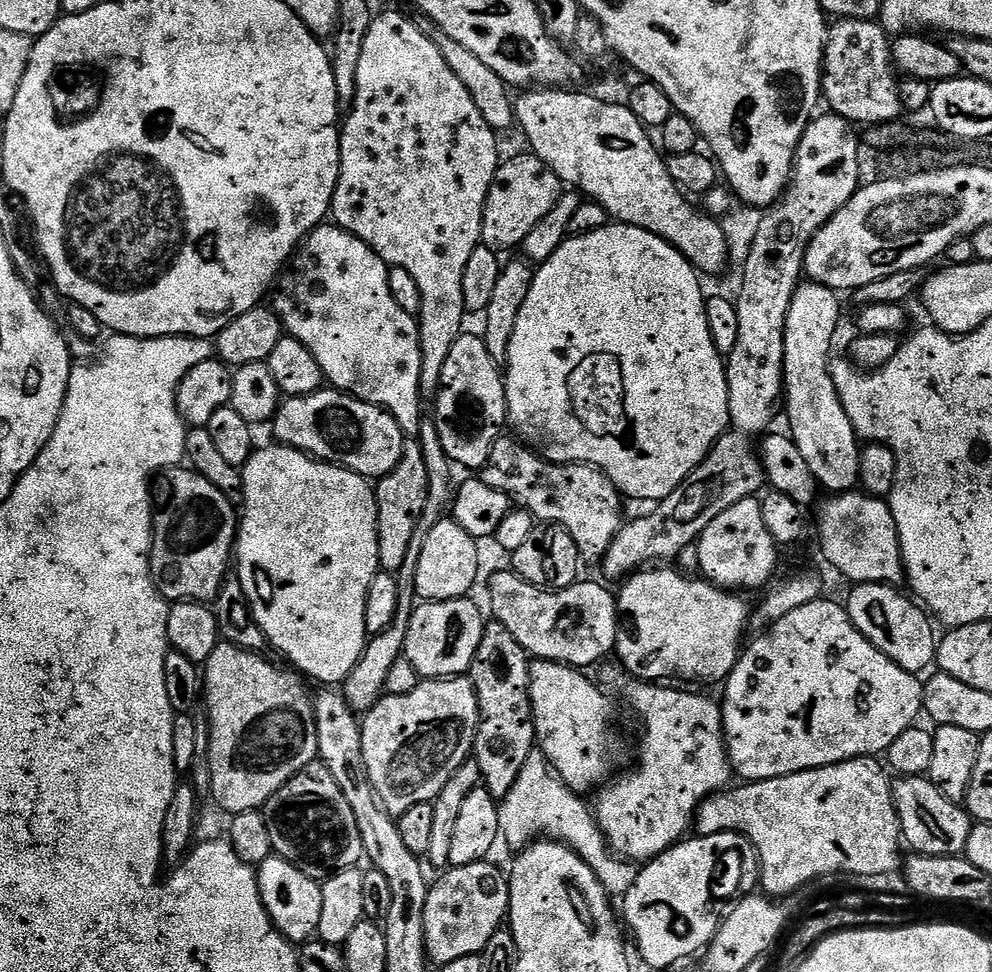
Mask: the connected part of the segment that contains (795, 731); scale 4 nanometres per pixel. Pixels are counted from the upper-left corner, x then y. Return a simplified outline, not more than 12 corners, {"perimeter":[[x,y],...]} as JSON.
{"perimeter":[[821,598],[723,685],[741,781],[887,753],[924,685]]}

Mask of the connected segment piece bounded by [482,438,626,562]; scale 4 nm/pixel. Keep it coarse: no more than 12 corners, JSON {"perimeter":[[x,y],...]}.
{"perimeter":[[519,439],[482,469],[537,521],[603,561],[626,523],[593,465],[554,464]]}

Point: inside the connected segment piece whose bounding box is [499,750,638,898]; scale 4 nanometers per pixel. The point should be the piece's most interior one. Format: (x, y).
(539, 805)

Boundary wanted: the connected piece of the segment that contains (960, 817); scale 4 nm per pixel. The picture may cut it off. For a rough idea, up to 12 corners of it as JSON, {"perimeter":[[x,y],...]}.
{"perimeter":[[923,776],[892,784],[903,843],[963,856],[971,815]]}

